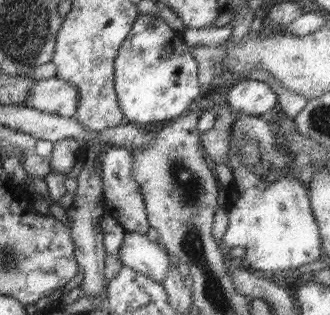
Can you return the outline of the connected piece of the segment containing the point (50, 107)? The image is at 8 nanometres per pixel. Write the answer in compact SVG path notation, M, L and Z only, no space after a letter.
M57 78L38 80L32 85L25 105L42 113L75 117L78 107L78 90L69 82Z

